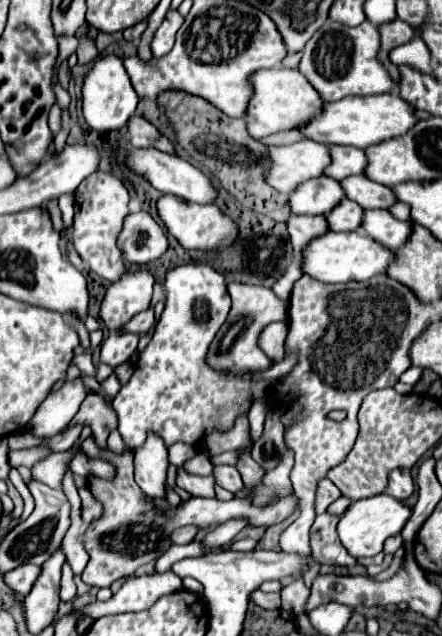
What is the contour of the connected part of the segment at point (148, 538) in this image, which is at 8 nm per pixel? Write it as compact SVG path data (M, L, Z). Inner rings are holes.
M90 434L84 442L82 442L82 452L88 458L98 458L98 460L106 460L116 468L116 476L112 480L104 480L98 476L88 476L88 490L92 492L92 496L102 504L104 514L94 520L84 534L83 546L90 556L88 566L82 572L82 578L88 586L98 586L98 588L108 588L110 584L114 584L120 578L130 578L134 576L134 572L148 564L154 562L162 556L162 538L164 538L164 552L174 546L170 534L176 528L188 526L188 524L196 524L200 528L206 528L210 524L222 524L230 518L248 518L250 524L254 526L272 526L280 520L284 520L286 516L290 516L290 512L296 508L298 500L296 496L290 498L282 498L282 500L274 500L270 506L266 508L256 508L252 506L248 500L242 498L234 498L230 502L220 502L218 498L202 498L202 496L192 496L186 502L180 502L176 508L170 508L168 512L162 512L156 508L154 498L148 498L138 484L134 482L134 466L132 466L132 450L126 448L122 454L116 454L108 448L100 448L96 444L96 438ZM118 530L118 540L110 538L111 535Z

